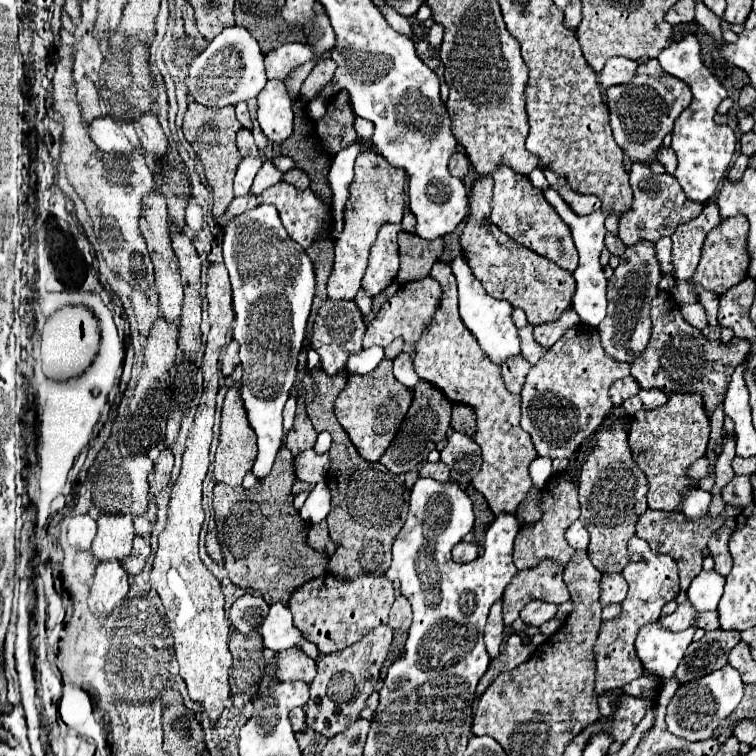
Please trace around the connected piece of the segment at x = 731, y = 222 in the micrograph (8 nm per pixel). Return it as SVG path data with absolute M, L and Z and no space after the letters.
M744 216L726 218L720 226L712 228L706 236L706 242L702 246L702 258L700 264L692 276L692 282L702 286L704 290L710 290L718 296L728 292L732 286L740 284L748 276L750 266L750 254L748 254L748 220Z

